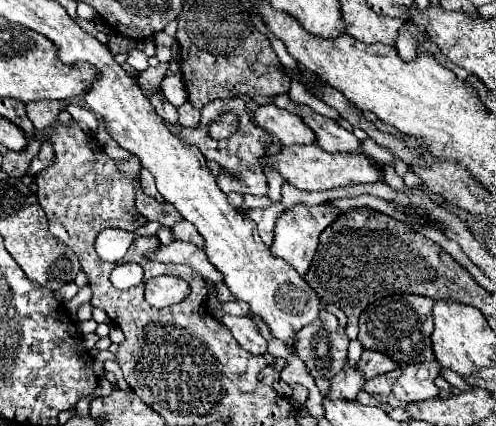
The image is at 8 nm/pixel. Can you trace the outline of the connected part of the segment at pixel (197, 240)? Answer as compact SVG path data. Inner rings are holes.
M178 221L178 223L174 223L172 227L170 227L170 231L172 231L172 235L174 235L174 239L180 239L180 241L188 241L188 243L194 243L194 245L198 245L198 247L202 247L202 237L196 233L196 227L192 225L192 223L188 223L188 221Z

